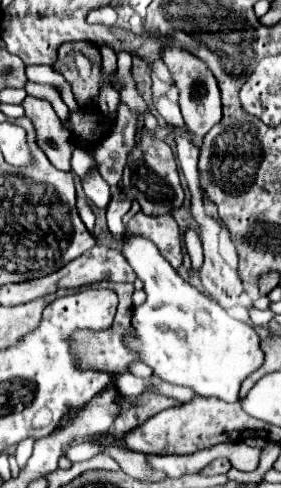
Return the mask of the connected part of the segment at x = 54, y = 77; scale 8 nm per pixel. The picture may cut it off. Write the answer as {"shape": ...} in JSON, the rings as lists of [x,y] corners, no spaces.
{"shape":[[[27,66],[27,78],[37,84],[49,84],[61,88],[61,96],[71,110],[77,110],[77,102],[69,82],[53,66]]]}

